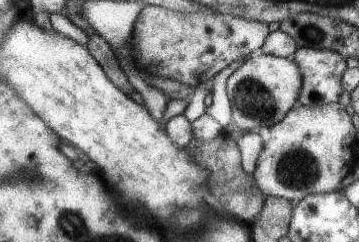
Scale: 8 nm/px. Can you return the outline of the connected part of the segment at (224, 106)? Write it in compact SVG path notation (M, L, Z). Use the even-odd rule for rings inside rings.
M247 54L246 56L231 61L230 64L227 64L212 77L210 93L211 104L204 109L204 113L212 120L216 121L221 126L222 130L231 122L231 106L227 97L228 94L225 90L226 80L245 60L252 56L253 54Z

